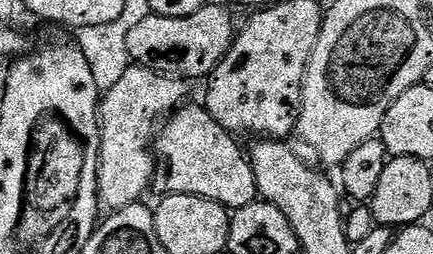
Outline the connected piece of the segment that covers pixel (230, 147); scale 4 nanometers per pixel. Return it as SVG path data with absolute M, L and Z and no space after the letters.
M184 105L166 119L165 125L158 131L153 143L155 156L154 189L159 189L160 195L188 194L189 196L201 196L205 200L213 200L217 204L227 207L234 212L259 198L257 180L253 176L250 157L238 146L236 135L231 134L202 105Z

